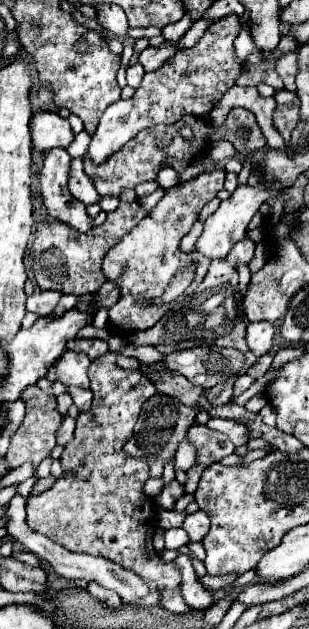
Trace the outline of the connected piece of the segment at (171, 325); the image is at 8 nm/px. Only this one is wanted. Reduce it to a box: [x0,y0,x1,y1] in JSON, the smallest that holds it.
[129,258,249,354]

